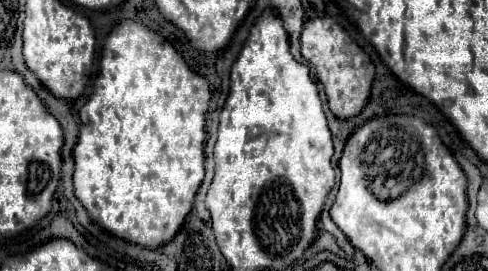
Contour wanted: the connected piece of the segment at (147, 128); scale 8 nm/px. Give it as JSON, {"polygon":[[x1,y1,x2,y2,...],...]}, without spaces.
{"polygon":[[122,19,118,21,112,31,106,37,104,49,102,49,102,61,100,61,100,73,94,81,94,91,90,95,90,99,84,103,84,107,80,109,80,135,78,135,78,143,74,147,74,191,78,201,84,205,84,209,88,211,88,215,102,225,104,229,108,229,112,235,126,239,130,243,138,243,142,247,158,247,166,241,170,241,174,237,174,233,180,229,180,225,184,223,186,215,192,209,194,203,194,195,204,179,204,143,206,143,206,113,210,107,210,85,208,79,194,73,188,63,184,61,184,57,172,47,170,41,166,41,164,37,160,37,158,33,154,33,152,29,148,29,142,23,130,21,130,19]]}

